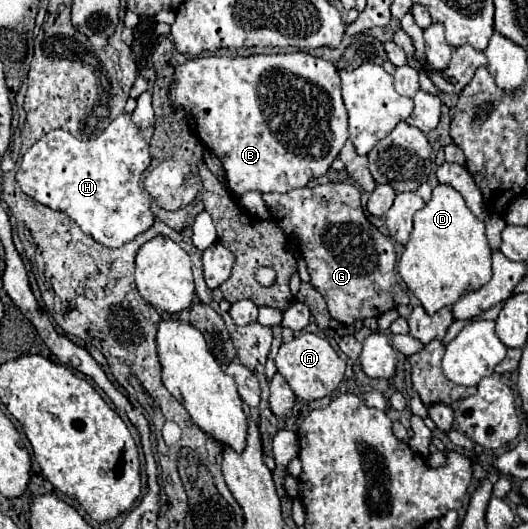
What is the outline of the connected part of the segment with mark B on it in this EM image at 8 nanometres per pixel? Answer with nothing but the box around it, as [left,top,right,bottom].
[170,51,348,199]

